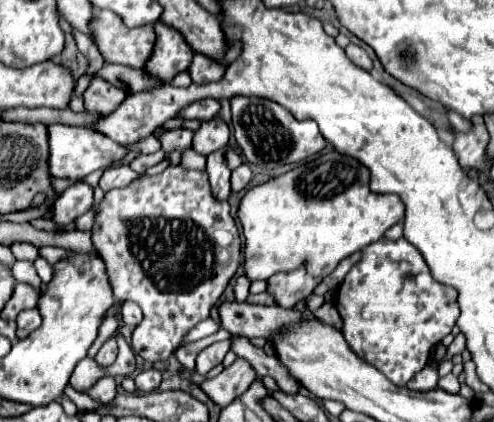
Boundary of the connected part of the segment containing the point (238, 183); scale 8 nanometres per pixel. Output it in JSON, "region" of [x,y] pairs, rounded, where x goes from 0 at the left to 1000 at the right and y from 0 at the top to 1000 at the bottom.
{"region":[[[488,389],[484,398],[476,398],[476,403],[468,408],[468,450],[472,450],[472,455],[492,450],[492,445],[504,436],[504,427],[508,427],[508,403],[504,403],[500,389]]]}

